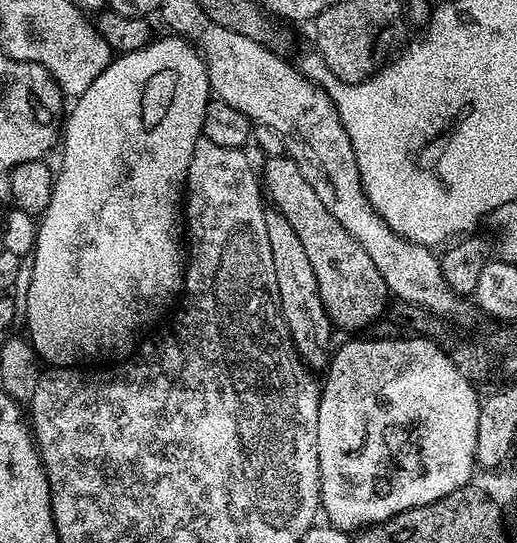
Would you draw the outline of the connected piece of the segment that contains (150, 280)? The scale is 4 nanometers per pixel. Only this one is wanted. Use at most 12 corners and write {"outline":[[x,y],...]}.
{"outline":[[180,35],[72,102],[25,289],[49,367],[183,289],[211,100]]}

